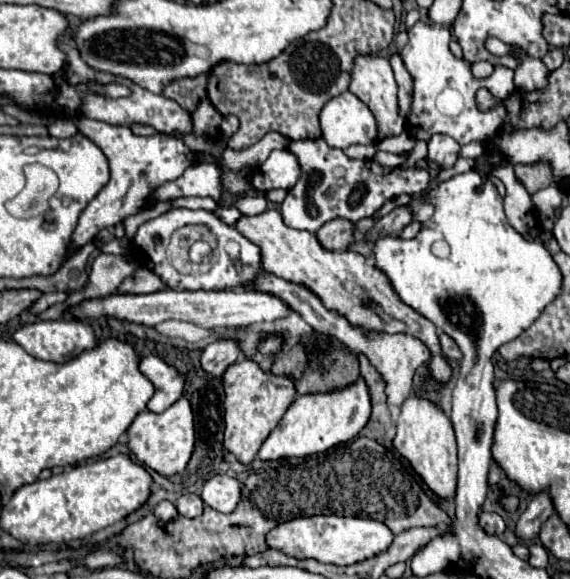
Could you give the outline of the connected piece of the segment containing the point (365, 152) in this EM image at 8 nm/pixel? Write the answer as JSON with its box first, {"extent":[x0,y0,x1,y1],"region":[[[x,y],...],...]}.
{"extent":[345,145,375,159],"region":[[[351,145],[345,149],[345,155],[351,159],[373,159],[375,145]]]}

